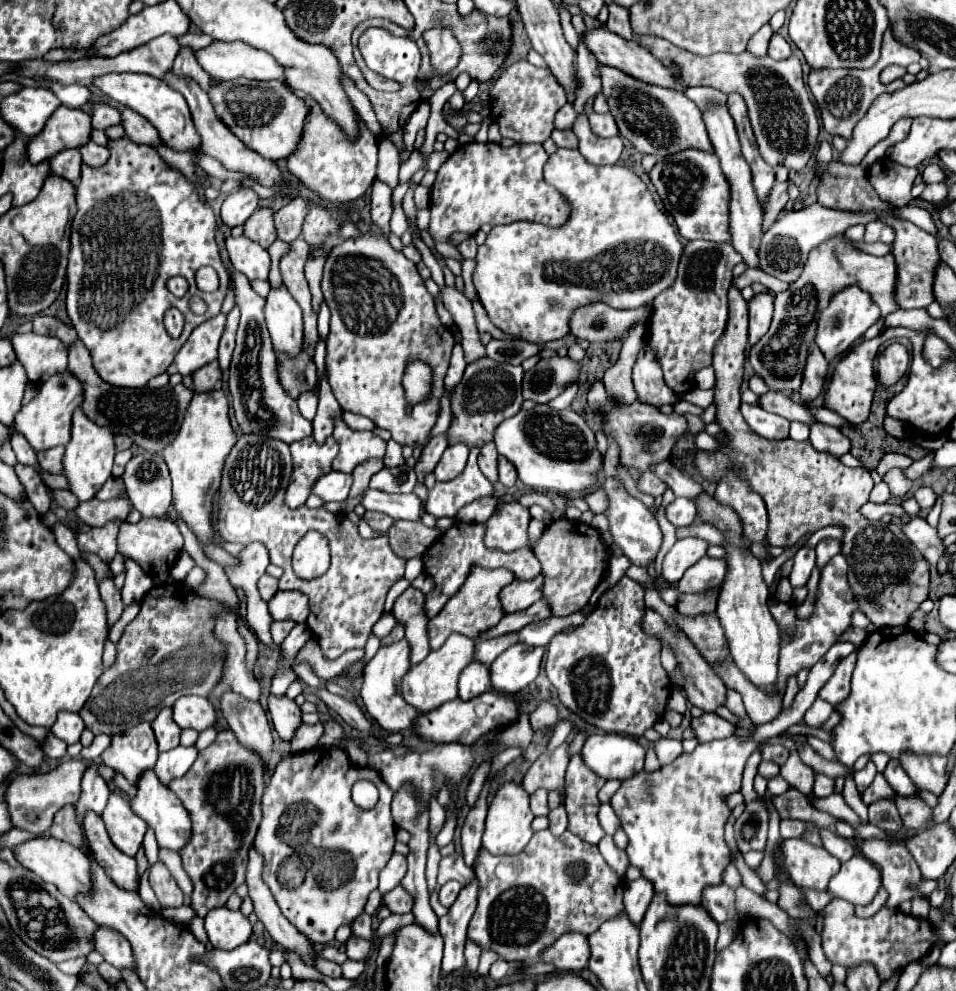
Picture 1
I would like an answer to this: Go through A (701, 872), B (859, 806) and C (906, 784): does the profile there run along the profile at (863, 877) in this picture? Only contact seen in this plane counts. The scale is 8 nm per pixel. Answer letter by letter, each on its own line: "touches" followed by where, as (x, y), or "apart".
A: apart
B: apart
C: apart

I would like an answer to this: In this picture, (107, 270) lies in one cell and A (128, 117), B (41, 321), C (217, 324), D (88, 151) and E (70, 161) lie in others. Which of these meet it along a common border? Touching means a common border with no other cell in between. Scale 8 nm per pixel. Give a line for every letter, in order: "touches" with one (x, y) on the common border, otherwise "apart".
A: touches (138, 142)
B: touches (75, 331)
C: touches (189, 336)
D: touches (100, 164)
E: touches (80, 173)

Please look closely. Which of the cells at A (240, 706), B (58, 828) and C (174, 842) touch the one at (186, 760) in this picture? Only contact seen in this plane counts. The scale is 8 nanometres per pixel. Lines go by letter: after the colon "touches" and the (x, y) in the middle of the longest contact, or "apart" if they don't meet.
A: apart
B: apart
C: touches (159, 779)

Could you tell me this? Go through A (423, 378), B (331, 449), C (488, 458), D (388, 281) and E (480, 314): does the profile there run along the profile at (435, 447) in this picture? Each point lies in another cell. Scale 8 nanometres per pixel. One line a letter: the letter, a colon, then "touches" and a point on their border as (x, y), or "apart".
A: apart
B: apart
C: apart
D: touches (427, 443)
E: apart

